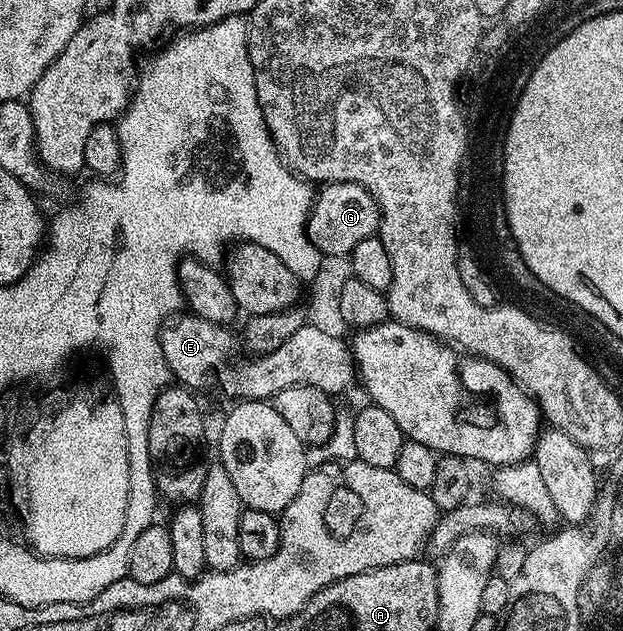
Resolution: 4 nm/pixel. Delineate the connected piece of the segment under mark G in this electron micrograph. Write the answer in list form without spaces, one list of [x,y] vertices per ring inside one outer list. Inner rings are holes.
[[[331,182],[320,187],[309,211],[309,239],[322,255],[344,259],[352,254],[355,244],[374,237],[381,225],[382,207],[363,188],[354,182]]]

